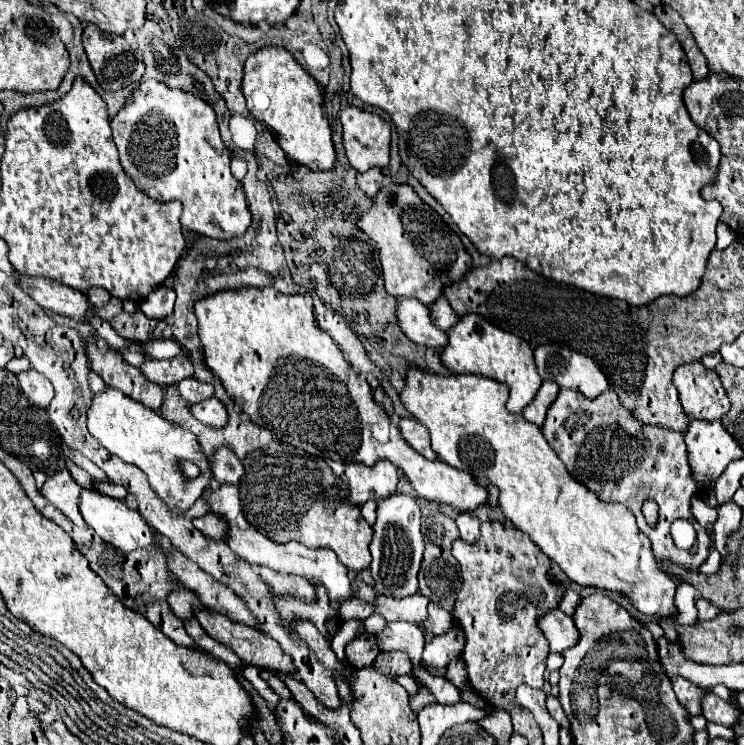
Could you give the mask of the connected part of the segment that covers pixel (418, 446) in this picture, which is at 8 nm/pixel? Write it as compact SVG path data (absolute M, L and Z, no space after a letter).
M401 418L399 420L399 430L401 430L403 438L409 442L411 448L415 448L427 460L437 460L437 454L431 450L429 432L427 432L427 428L421 422L417 422L413 418Z

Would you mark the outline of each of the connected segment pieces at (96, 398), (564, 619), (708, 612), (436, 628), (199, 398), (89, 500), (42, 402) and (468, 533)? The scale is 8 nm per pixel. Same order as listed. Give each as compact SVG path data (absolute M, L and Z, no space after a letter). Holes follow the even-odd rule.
M107 386L103 392L93 394L91 408L87 410L87 430L111 454L141 468L147 474L151 488L167 502L167 506L177 516L181 516L181 512L187 510L201 496L203 488L207 488L207 482L211 480L207 456L199 450L199 442L195 440L195 436L191 436L191 432L167 422L155 410L145 408L143 404L127 398L115 388ZM181 458L195 462L201 468L201 476L195 480L185 480L175 464ZM177 500L181 500L179 506Z
M549 610L541 620L539 628L543 630L551 652L565 652L579 640L579 630L575 630L575 622L571 616L561 610Z
M703 598L697 600L697 610L699 610L699 620L713 620L715 616L719 616L723 610L717 608L711 602L703 602Z
M429 602L427 612L429 612L427 620L423 620L419 624L419 628L425 634L445 634L445 632L449 632L449 628L453 626L453 616L445 608L439 608L439 604Z
M187 378L187 380L181 380L177 384L181 396L189 402L189 404L195 404L195 402L203 402L205 398L209 398L213 394L213 388L211 384L207 382L199 382L195 378Z
M83 488L81 490L81 498L79 498L79 512L83 516L83 520L97 532L97 536L123 550L123 552L131 552L131 550L137 550L137 548L147 548L153 544L153 532L149 530L147 522L141 518L141 514L133 508L129 508L125 504L125 500L119 500L119 498L111 498L111 496L105 496L105 494L99 494L95 490L89 490L89 488Z
M27 370L27 372L17 374L17 378L19 378L23 392L29 396L29 400L35 406L41 406L41 408L49 406L55 392L53 392L53 384L43 374L39 374L35 370Z
M459 512L459 516L455 518L457 526L459 526L459 532L461 532L461 538L467 540L467 542L475 542L479 540L479 520L473 512Z

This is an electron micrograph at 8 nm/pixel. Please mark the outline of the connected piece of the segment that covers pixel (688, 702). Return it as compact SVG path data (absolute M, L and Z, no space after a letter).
M673 678L673 692L677 700L685 706L685 710L691 716L701 714L701 698L705 696L705 688L699 688L697 684L691 684L687 678Z

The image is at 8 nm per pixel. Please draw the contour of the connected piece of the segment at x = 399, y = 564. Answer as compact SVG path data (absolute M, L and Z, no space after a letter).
M393 494L379 502L377 522L373 526L371 540L371 576L375 580L375 588L379 594L391 598L405 598L419 590L417 574L423 558L423 534L421 534L421 512L415 498L405 494Z

